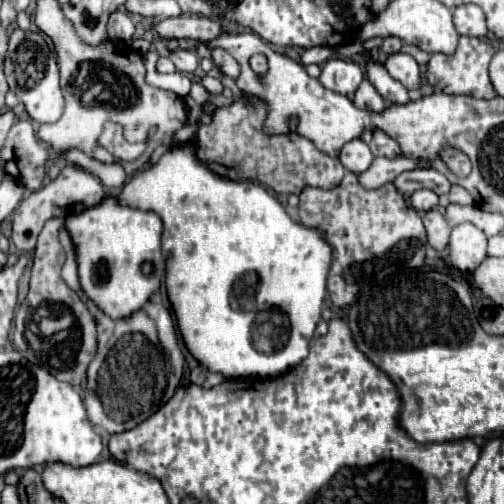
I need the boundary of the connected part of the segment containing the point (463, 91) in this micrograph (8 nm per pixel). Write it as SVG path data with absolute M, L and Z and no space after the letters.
M460 37L456 53L452 53L452 55L434 53L430 57L428 69L426 69L426 79L432 87L436 87L438 91L444 91L444 93L492 99L492 97L496 97L496 91L488 79L488 63L490 63L492 55L494 55L494 47L488 45L486 41L480 41L474 37Z

